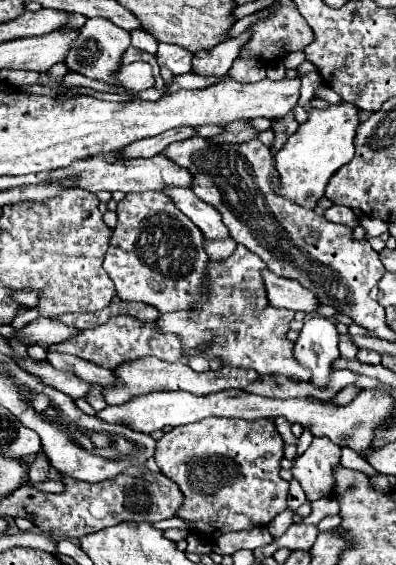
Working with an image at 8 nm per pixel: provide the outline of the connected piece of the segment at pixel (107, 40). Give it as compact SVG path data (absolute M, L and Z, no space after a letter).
M93 17L93 19L87 19L87 23L81 27L79 37L73 41L71 51L65 57L65 65L73 73L103 81L103 83L113 85L113 87L119 87L119 81L113 75L121 69L121 55L127 51L129 45L131 45L131 35L125 29L117 27L109 19Z

